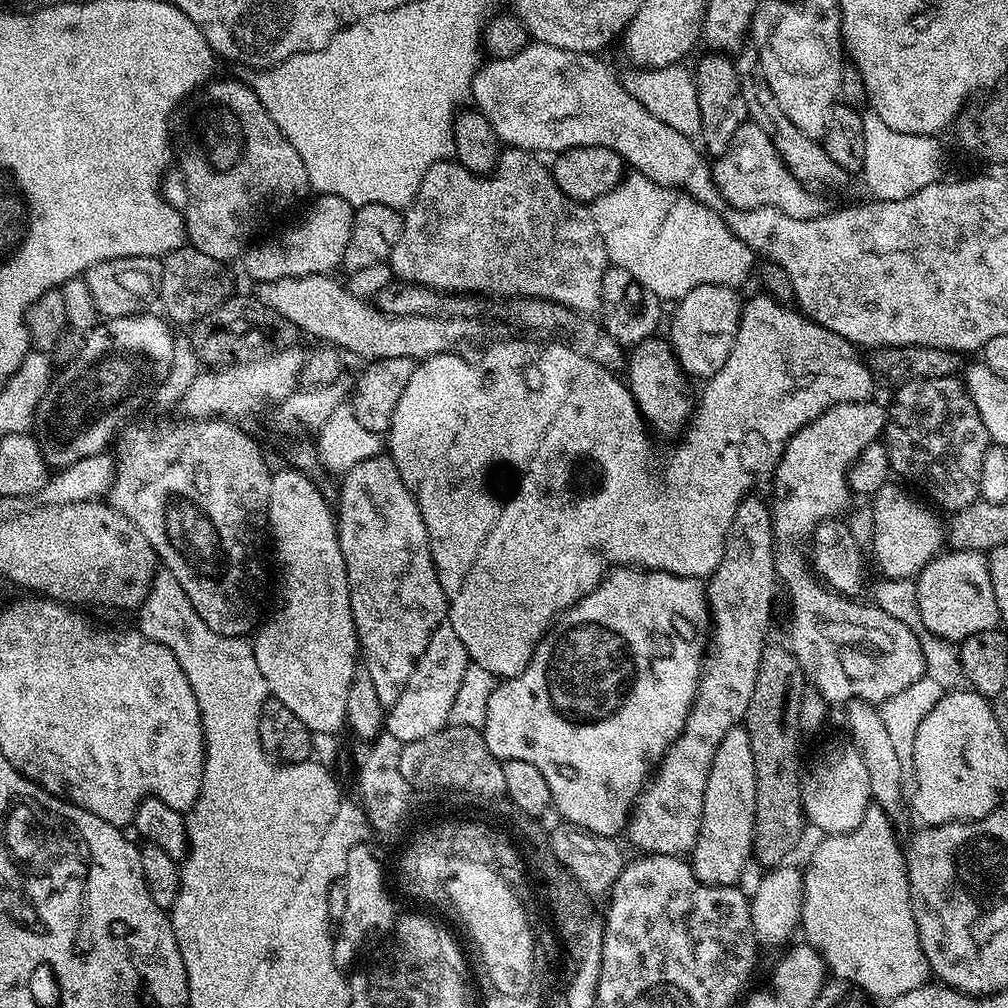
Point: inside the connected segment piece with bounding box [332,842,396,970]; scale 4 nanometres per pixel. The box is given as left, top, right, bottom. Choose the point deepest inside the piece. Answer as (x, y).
(369, 911)

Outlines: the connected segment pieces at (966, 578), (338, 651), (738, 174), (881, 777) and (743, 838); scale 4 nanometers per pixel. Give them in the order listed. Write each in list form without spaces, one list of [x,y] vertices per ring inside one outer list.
[[[945,551],[927,564],[915,577],[915,582],[918,620],[920,624],[924,623],[925,633],[932,633],[944,640],[961,642],[970,635],[990,631],[1000,624],[985,553]]]
[[[284,466],[281,472],[272,472],[266,528],[270,533],[271,547],[272,544],[276,547],[276,560],[280,563],[280,601],[269,614],[268,621],[266,616],[255,629],[256,640],[251,641],[251,646],[258,670],[262,670],[262,678],[266,678],[266,686],[274,699],[282,702],[282,706],[289,708],[297,718],[302,718],[309,732],[336,734],[346,724],[347,694],[358,667],[358,641],[334,508],[328,505],[327,498],[312,479],[309,473],[291,466]]]
[[[745,122],[742,126],[738,126],[738,130],[734,130],[734,138],[730,142],[730,146],[721,156],[715,157],[711,170],[716,188],[720,192],[720,199],[728,208],[776,208],[782,214],[790,214],[790,218],[799,220],[809,220],[821,215],[820,200],[816,197],[819,195],[805,185],[799,184],[789,174],[788,167],[776,153],[776,147],[757,124]]]
[[[849,700],[846,705],[848,711],[848,732],[852,735],[850,744],[856,748],[866,764],[869,774],[871,799],[875,807],[879,808],[889,818],[897,818],[906,812],[906,788],[904,792],[904,776],[906,780],[906,766],[899,761],[898,752],[890,742],[890,734],[886,731],[886,724],[880,717],[877,705],[868,704],[865,700]]]
[[[737,726],[726,730],[726,736],[714,750],[714,762],[706,778],[702,826],[696,845],[690,853],[694,874],[703,884],[735,885],[752,856],[752,838],[756,823],[756,775],[754,750],[750,750],[750,734]]]

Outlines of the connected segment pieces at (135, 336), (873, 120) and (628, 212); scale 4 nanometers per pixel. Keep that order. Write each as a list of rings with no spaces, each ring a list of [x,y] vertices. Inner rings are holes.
[[[149,314],[123,316],[113,320],[104,318],[83,337],[80,353],[74,362],[63,365],[53,375],[52,385],[46,390],[36,408],[34,435],[40,444],[40,453],[49,469],[59,470],[105,451],[113,443],[120,429],[133,419],[132,416],[144,403],[153,399],[153,393],[166,378],[174,357],[174,332],[169,321]]]
[[[871,110],[865,111],[862,118],[866,143],[862,179],[873,199],[898,201],[937,181],[940,170],[940,146],[937,137],[901,134],[891,130],[890,126]]]
[[[640,173],[625,175],[614,190],[592,202],[589,212],[606,246],[609,263],[626,270],[641,287],[661,301],[678,302],[703,284],[741,286],[747,282],[748,275],[753,275],[752,249],[729,231],[728,224],[713,207],[698,203],[680,189],[663,187]]]

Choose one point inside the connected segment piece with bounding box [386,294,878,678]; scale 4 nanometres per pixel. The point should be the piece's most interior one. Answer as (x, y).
(532, 467)

